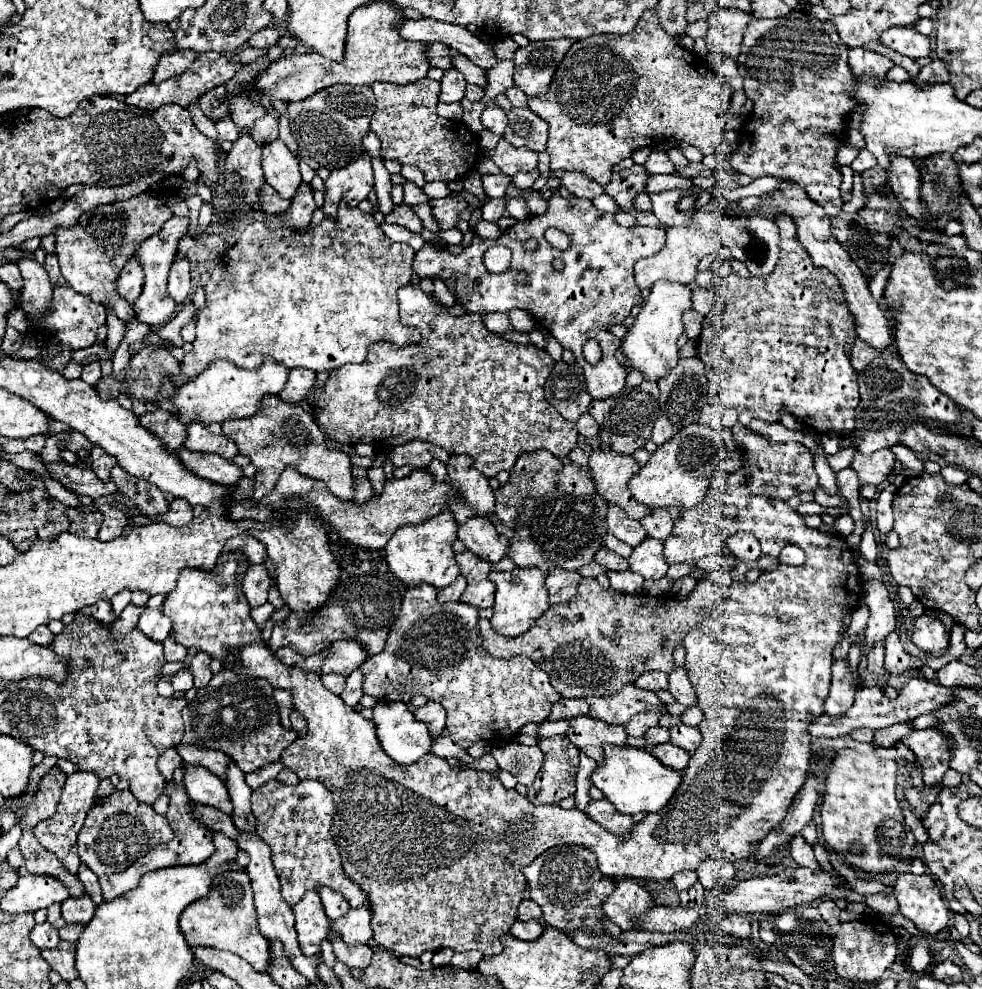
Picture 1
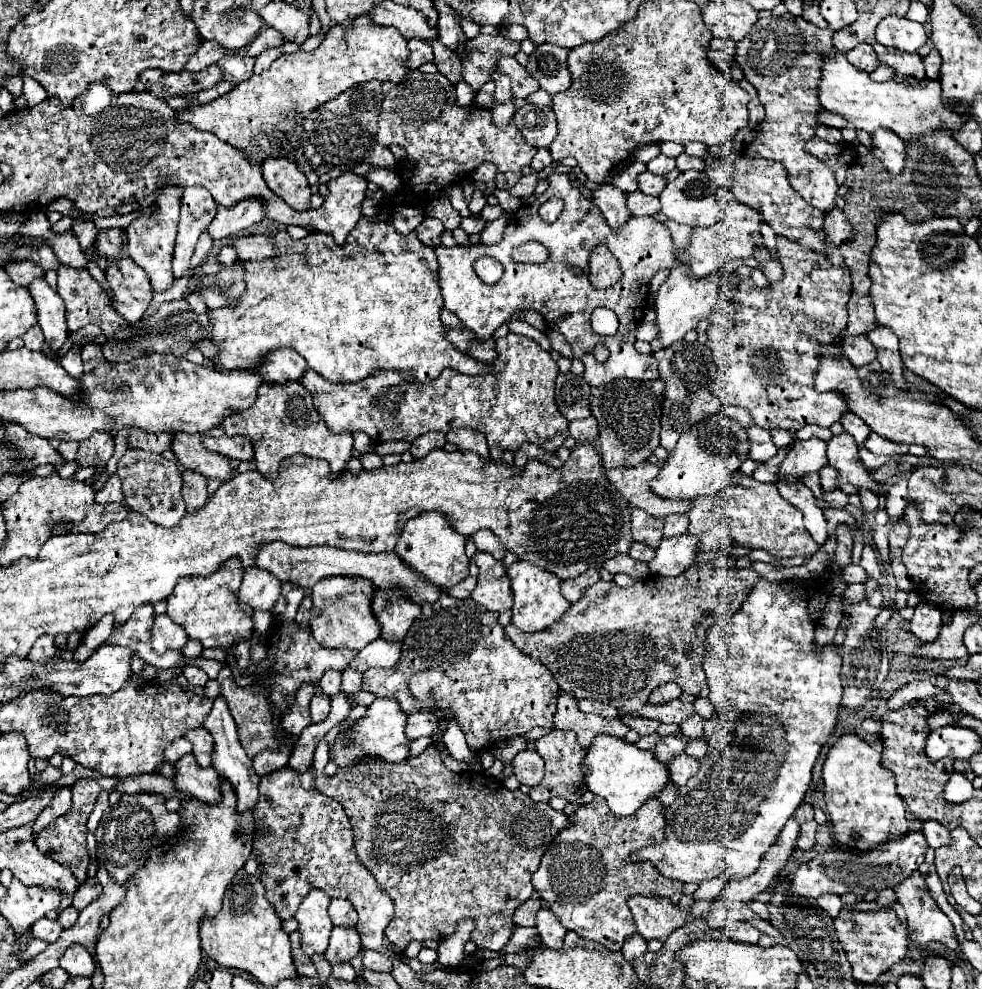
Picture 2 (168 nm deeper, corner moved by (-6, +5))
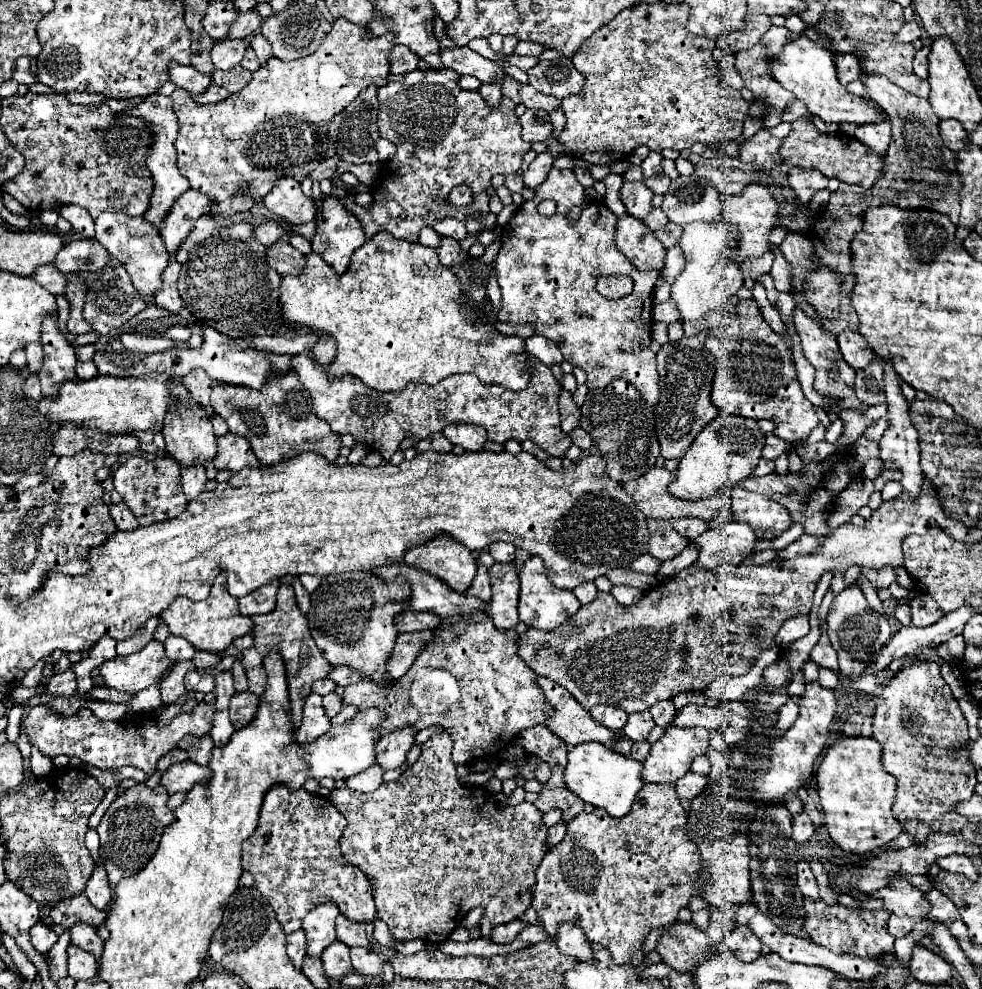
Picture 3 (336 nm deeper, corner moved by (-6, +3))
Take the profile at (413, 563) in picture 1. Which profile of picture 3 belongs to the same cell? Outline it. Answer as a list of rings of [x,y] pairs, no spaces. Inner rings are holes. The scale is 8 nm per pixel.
[[[437,535],[425,545],[415,545],[413,549],[405,551],[405,561],[429,571],[459,593],[471,585],[477,571],[473,553],[449,535]]]

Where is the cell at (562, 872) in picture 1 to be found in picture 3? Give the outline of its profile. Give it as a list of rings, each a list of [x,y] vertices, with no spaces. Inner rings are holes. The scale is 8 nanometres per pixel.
[[[647,783],[633,803],[631,811],[621,817],[609,817],[603,809],[581,813],[567,823],[563,841],[547,851],[539,869],[533,891],[533,907],[541,917],[545,931],[553,937],[561,923],[573,923],[585,931],[585,937],[611,951],[617,965],[629,963],[641,943],[653,929],[677,921],[677,913],[689,905],[693,895],[701,896],[701,857],[683,833],[685,809],[675,793],[675,783]]]

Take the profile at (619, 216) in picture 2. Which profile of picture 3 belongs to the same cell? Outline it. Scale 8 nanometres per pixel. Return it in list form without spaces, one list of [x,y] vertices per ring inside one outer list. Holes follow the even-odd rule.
[[[631,213],[617,217],[615,245],[639,269],[663,269],[665,247],[651,233],[651,229],[645,227],[643,219],[633,217]]]

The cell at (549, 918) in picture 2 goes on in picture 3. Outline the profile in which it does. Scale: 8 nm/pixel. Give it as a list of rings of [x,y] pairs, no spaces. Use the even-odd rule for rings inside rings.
[[[565,923],[557,929],[555,935],[555,943],[561,949],[561,953],[577,957],[579,961],[589,961],[591,959],[591,947],[589,941],[585,937],[585,933],[581,931],[581,927]]]

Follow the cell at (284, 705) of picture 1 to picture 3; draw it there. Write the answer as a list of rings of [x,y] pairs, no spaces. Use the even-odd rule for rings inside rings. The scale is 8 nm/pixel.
[[[311,693],[305,699],[305,705],[303,705],[303,723],[301,723],[299,731],[295,733],[295,739],[299,741],[299,745],[305,745],[305,743],[311,743],[311,741],[319,739],[329,729],[331,729],[331,723],[327,719],[325,711],[323,711],[321,697]]]

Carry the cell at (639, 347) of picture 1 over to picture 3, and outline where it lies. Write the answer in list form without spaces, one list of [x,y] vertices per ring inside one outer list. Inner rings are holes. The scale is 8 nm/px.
[[[725,221],[693,223],[683,227],[683,237],[679,245],[685,253],[687,265],[671,285],[671,301],[677,305],[681,321],[693,323],[705,319],[711,311],[721,309],[731,297],[737,295],[739,287],[743,285],[739,263],[729,259],[729,249],[737,245],[737,231]]]

